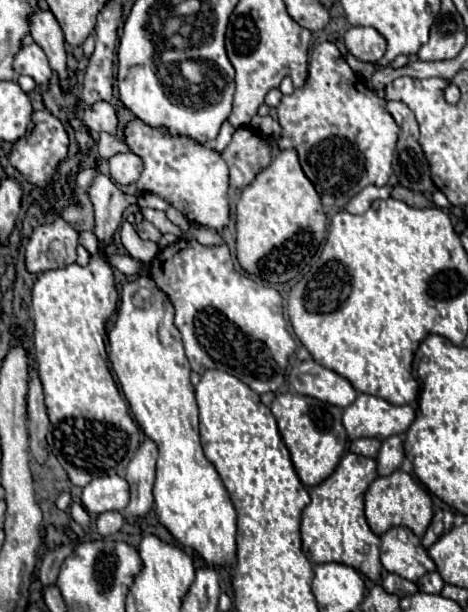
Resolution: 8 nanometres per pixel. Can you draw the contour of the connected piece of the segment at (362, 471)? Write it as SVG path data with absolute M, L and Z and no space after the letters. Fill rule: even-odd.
M347 451L337 469L319 485L311 489L311 503L303 509L301 517L301 539L303 539L303 553L311 563L343 563L355 567L369 579L381 577L381 561L379 561L379 537L369 529L365 513L363 513L363 499L365 491L371 481L377 477L375 459L363 457L357 453Z

